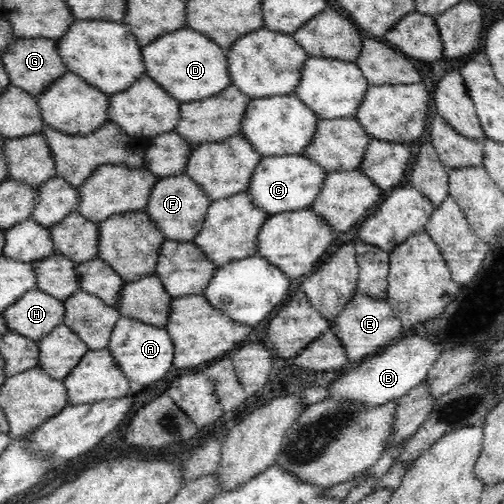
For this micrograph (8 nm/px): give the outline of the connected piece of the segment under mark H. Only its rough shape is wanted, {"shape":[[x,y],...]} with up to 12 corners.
{"shape":[[36,288],[1,315],[11,332],[38,341],[64,325],[62,300]]}

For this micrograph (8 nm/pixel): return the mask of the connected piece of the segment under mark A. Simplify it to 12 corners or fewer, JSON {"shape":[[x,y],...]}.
{"shape":[[120,317],[107,349],[136,387],[173,367],[164,327]]}

